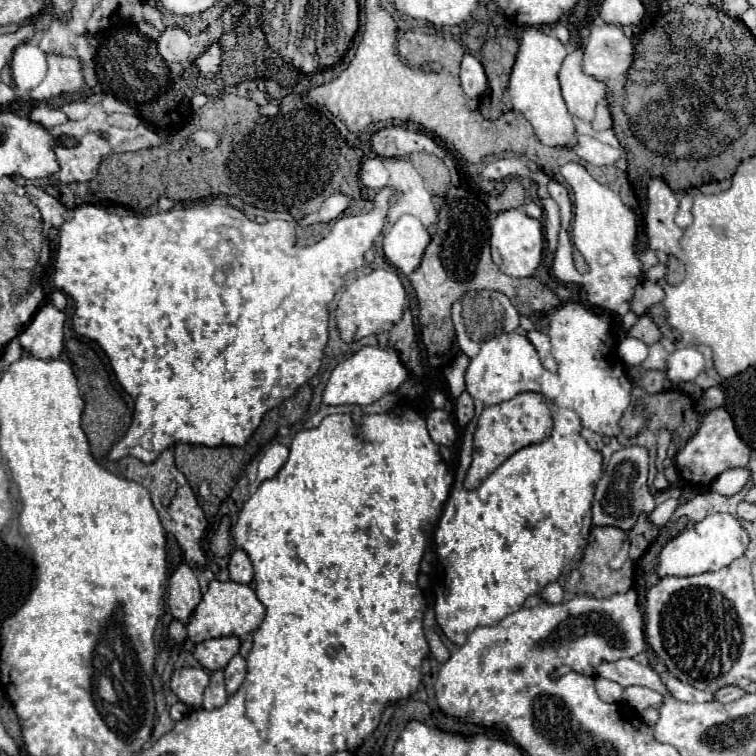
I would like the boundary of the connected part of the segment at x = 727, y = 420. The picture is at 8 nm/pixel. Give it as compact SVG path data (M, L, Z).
M713 408L701 414L697 434L677 452L675 464L681 472L689 472L693 478L697 478L697 482L711 484L721 472L731 468L745 468L749 460L751 460L751 450L739 438L729 412L725 408Z

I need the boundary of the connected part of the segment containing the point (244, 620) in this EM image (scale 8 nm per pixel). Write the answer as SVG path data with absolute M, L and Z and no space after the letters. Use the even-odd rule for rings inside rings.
M213 580L209 584L207 592L203 594L199 606L189 616L189 622L183 624L181 620L173 620L169 624L167 640L163 640L161 646L169 648L173 644L183 644L185 640L191 640L193 644L199 644L199 642L205 642L205 640L211 640L211 638L221 638L221 636L245 636L261 624L263 616L265 616L265 608L257 600L253 588L249 588L247 584L233 582L233 580L227 580L227 582Z

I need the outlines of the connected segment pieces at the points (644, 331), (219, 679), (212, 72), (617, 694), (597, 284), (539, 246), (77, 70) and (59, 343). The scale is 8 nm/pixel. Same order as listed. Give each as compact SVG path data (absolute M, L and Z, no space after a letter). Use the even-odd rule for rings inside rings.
M643 314L643 316L639 318L639 322L629 330L629 336L635 336L635 338L643 340L647 346L651 346L651 344L655 344L657 340L661 340L661 332L659 332L657 324L655 324L653 318L647 316L647 314Z
M215 670L211 674L211 684L205 688L205 700L203 700L203 708L205 710L213 710L219 708L227 702L227 690L223 684L223 670Z
M213 42L203 54L199 54L193 60L195 72L199 76L205 76L205 78L219 78L221 76L221 56L223 56L221 44Z
M597 677L595 687L599 697L605 702L620 703L622 687L604 678Z
M567 162L559 168L559 172L573 190L575 218L571 225L571 238L575 247L573 248L573 244L569 240L569 232L567 232L569 222L571 222L571 200L569 200L567 188L563 184L559 184L557 180L549 180L549 184L547 184L549 194L561 208L561 232L559 232L559 244L557 244L555 262L553 262L553 274L561 282L581 284L587 292L589 304L593 304L601 310L607 310L611 314L623 316L625 312L631 310L635 286L643 278L641 262L635 256L636 214L623 204L619 194L615 194L609 186L599 184L585 170L585 166L581 166L577 162Z
M521 208L499 212L497 218L491 224L491 254L493 262L501 272L515 276L515 278L527 278L533 276L541 256L543 256L543 226L539 220L527 216Z
M47 56L47 64L49 64L49 72L45 76L45 80L27 92L27 100L35 100L35 102L43 102L43 100L51 100L63 92L73 94L79 92L79 88L83 86L83 74L81 74L81 66L77 60L73 58L63 58L63 56Z
M53 304L41 306L19 334L21 346L29 348L33 356L41 356L43 360L57 358L63 352L65 318L65 312L57 310Z

